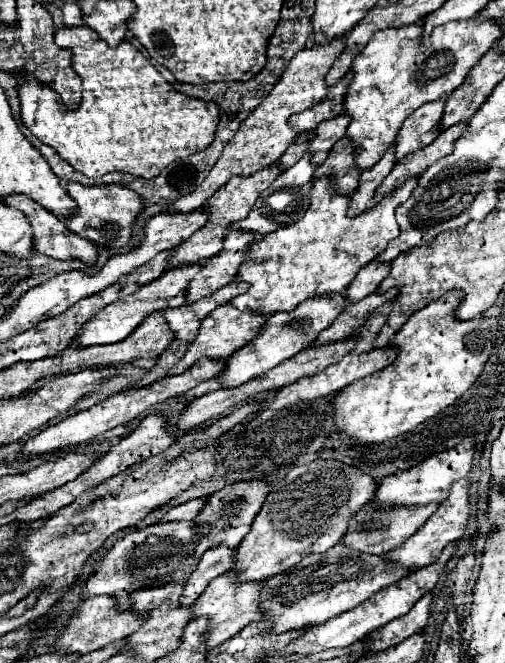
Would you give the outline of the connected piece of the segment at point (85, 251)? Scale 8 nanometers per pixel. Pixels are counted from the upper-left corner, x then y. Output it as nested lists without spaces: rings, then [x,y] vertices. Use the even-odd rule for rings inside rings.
[[[8,196],[4,200],[8,206],[22,210],[32,224],[34,244],[40,254],[46,254],[56,260],[80,260],[86,266],[94,266],[98,258],[96,244],[82,240],[78,234],[70,232],[66,224],[54,214],[46,212],[38,202],[28,196]]]

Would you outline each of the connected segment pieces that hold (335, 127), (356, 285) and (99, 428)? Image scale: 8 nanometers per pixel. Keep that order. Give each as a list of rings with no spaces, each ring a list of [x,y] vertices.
[[[340,114],[334,120],[326,120],[326,122],[318,124],[316,140],[310,142],[310,152],[314,154],[312,160],[316,166],[320,166],[328,158],[332,146],[346,134],[348,124],[350,124],[350,116],[346,116],[346,114]]]
[[[372,260],[370,264],[366,264],[366,268],[362,268],[358,276],[352,280],[350,288],[346,288],[346,296],[350,296],[350,302],[358,302],[368,294],[372,294],[380,286],[380,282],[388,276],[388,272],[390,272],[388,262]]]
[[[202,358],[198,360],[198,364],[194,364],[194,368],[186,370],[184,374],[178,374],[178,376],[166,376],[150,386],[144,386],[144,388],[132,388],[132,390],[126,390],[126,392],[120,392],[120,394],[114,394],[110,398],[106,398],[104,402],[84,410],[84,412],[78,412],[78,414],[72,414],[68,418],[64,418],[62,422],[54,424],[54,426],[48,426],[46,430],[42,430],[40,434],[36,434],[34,438],[30,438],[26,444],[24,444],[24,454],[42,454],[42,452],[52,452],[52,450],[58,450],[62,446],[68,446],[68,444],[82,444],[82,442],[88,442],[92,438],[96,438],[98,434],[106,432],[106,430],[112,430],[120,424],[126,424],[134,418],[138,418],[142,412],[150,410],[154,404],[158,402],[164,402],[166,398],[172,398],[172,396],[178,396],[178,394],[184,394],[188,392],[190,388],[198,386],[200,382],[204,380],[210,380],[214,376],[218,376],[222,370],[226,368],[226,362],[224,360],[214,360],[214,358]]]

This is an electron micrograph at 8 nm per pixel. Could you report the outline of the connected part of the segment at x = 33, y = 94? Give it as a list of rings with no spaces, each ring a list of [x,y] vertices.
[[[88,26],[60,28],[54,36],[58,46],[72,52],[74,72],[82,78],[84,88],[82,104],[76,110],[62,108],[54,90],[24,76],[18,78],[22,122],[32,136],[52,146],[74,170],[88,178],[100,178],[108,172],[128,172],[150,180],[174,160],[212,144],[220,116],[218,104],[188,98],[176,92],[164,78],[156,78],[154,66],[130,42],[110,48]]]

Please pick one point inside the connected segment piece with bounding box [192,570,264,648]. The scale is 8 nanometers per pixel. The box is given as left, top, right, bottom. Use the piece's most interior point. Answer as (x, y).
(230, 605)

